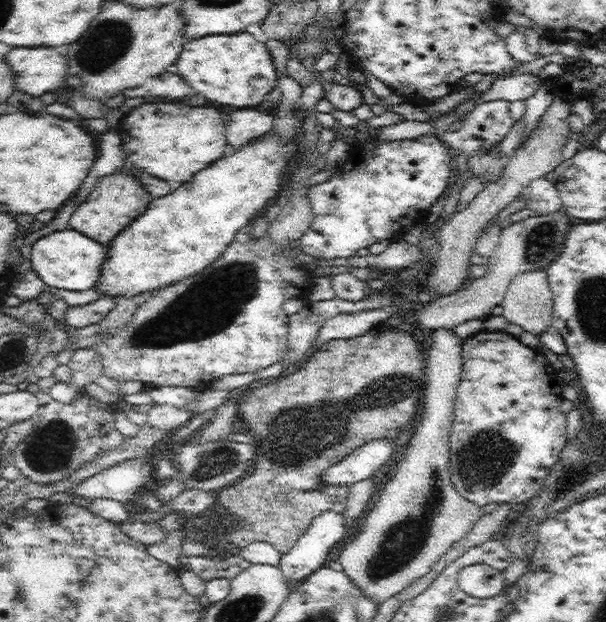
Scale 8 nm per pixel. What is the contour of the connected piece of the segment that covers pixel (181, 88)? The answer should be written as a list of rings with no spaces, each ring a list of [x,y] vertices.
[[[158,73],[148,75],[138,87],[124,87],[120,94],[124,97],[182,97],[192,93],[192,89],[186,85],[186,81],[180,75],[174,73]]]

